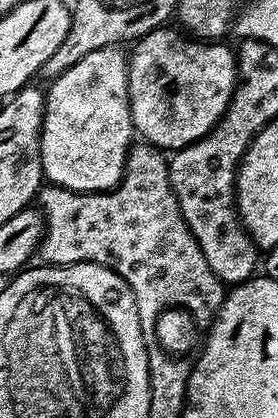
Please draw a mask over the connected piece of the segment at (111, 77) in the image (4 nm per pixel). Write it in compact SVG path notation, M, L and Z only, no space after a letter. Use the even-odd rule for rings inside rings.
M120 46L87 53L87 57L48 84L41 126L41 170L52 186L79 193L110 191L123 177L129 148L134 142L133 118L129 108L129 64L126 52Z

